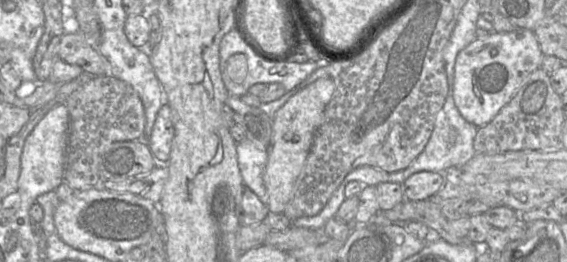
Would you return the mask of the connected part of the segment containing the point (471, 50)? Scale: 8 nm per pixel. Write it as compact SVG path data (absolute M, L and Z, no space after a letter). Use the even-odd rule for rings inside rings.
M517 28L511 32L490 32L486 38L477 38L461 50L455 61L453 98L461 116L469 123L482 127L493 120L511 100L528 76L541 67L543 53L533 30Z

